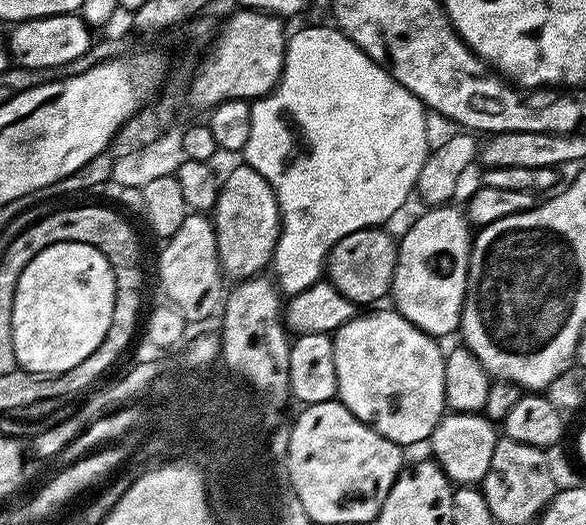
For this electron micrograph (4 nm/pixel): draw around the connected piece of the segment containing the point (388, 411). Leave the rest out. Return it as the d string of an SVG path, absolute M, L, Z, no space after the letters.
M395 308L380 309L377 313L361 312L351 317L332 337L334 371L337 385L336 397L355 417L366 423L378 435L390 439L396 445L409 447L419 441L427 442L434 427L444 416L444 359L441 342L410 323Z

